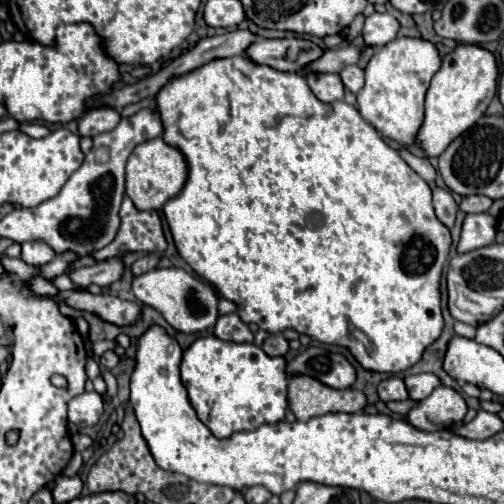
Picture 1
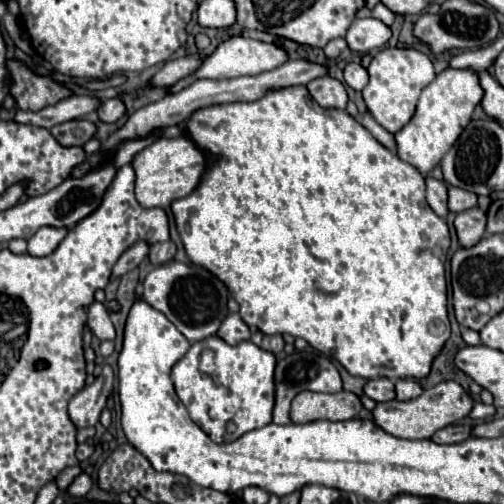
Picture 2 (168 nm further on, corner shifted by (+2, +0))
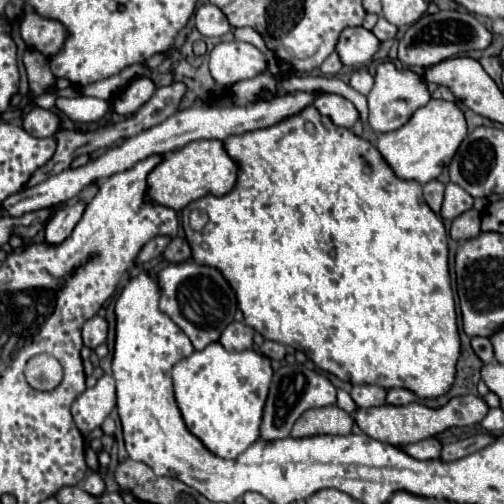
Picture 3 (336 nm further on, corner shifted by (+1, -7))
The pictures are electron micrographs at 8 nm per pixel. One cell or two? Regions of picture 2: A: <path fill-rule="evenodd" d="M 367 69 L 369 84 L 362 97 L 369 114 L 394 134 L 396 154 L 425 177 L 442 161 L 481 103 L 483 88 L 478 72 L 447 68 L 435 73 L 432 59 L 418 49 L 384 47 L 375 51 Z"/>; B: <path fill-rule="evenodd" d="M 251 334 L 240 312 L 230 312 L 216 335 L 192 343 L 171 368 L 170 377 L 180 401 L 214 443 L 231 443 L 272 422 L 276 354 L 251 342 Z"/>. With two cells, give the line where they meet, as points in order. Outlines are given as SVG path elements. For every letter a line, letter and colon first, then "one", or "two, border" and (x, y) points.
A: two, border (436, 75), (419, 93), (415, 110), (410, 119), (394, 134)
B: two, border (215, 335), (220, 336), (232, 345), (241, 340), (249, 340)

